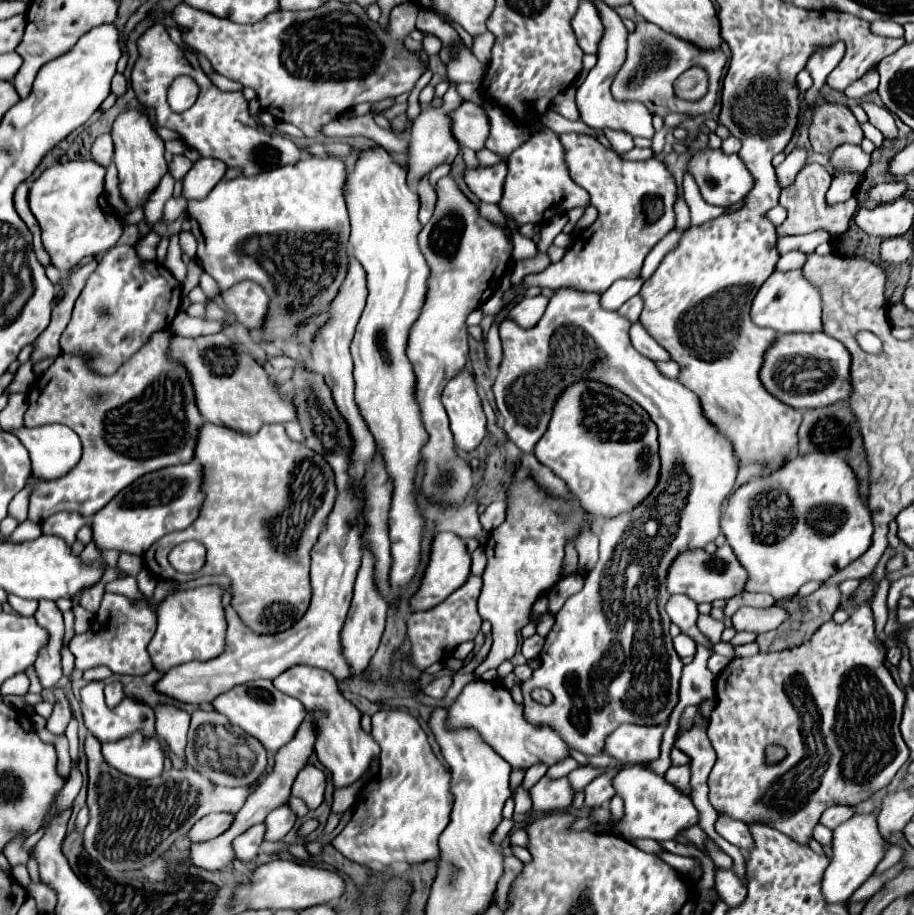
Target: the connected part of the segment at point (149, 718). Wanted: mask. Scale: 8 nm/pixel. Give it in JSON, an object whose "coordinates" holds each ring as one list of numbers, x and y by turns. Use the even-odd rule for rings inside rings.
{"coordinates":[[90,682,80,690,80,694,82,694,84,724,100,742,116,742,116,740,126,738,128,734,134,734,134,732,142,732,148,738,156,738,154,710,148,704,126,696,114,710,108,710,106,704,104,704,104,682]]}

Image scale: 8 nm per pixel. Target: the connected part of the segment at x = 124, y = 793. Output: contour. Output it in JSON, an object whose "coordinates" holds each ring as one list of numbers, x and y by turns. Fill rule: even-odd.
{"coordinates":[[92,734,86,736,86,756,90,768,86,798,90,820,84,830,84,848,106,872,132,872,150,866,150,862,156,862,196,820,212,812,234,814,252,792,252,788,214,786,192,768,170,768,148,782,130,778,104,760,102,744,92,738]]}

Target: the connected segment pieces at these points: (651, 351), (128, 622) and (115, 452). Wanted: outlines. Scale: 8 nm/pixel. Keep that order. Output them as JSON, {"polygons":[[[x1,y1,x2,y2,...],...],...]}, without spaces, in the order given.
{"polygons":[[[640,322,632,324,632,328,630,328,630,342,632,342,632,346,634,346,640,354,648,356,650,360,670,360,668,352,666,352,664,348,660,348,660,346,646,334,646,330,640,326]],[[106,592,98,614,86,634,78,634,70,640,68,648,76,656,76,668,86,670,94,666,108,666,116,674,144,676,154,666,146,652,148,642,156,630,156,608,148,606,148,600,132,602,126,596]],[[160,330,152,334,152,338,148,338,148,342,128,362,124,362,118,368,118,372,112,376,98,374,90,366,88,356,62,352,54,360,54,364,36,378,34,386,28,390,28,410,24,414,24,426,34,428,48,422,66,424,80,436,84,452,80,462,68,474,64,474,64,478,54,478,50,482,44,480,36,482,36,478,28,476,26,486,32,486,28,520,44,520,56,512,78,512,90,518,100,508,104,508,122,488,126,488,142,474,192,460,196,434,204,420,196,408,192,384,188,380,186,370,182,366,168,362,164,356,168,340,170,340,170,330]]]}

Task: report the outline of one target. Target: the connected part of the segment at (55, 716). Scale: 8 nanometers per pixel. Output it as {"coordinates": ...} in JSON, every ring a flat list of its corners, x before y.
{"coordinates":[[54,688,54,698,56,698,54,712,48,718,46,728,52,734,64,734,64,730,68,726,68,720,70,720,70,704,68,704,68,698,66,698,66,694,64,694,62,688]]}

